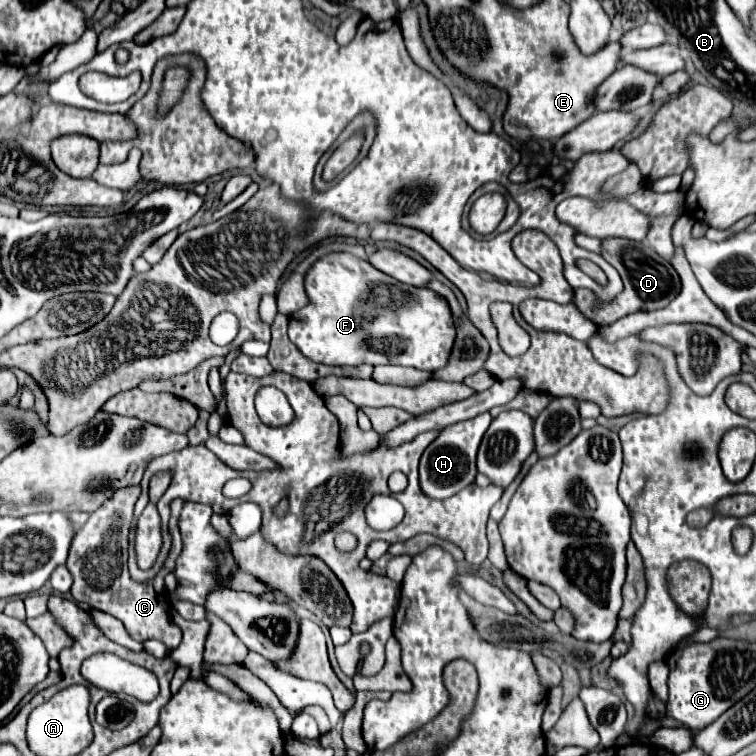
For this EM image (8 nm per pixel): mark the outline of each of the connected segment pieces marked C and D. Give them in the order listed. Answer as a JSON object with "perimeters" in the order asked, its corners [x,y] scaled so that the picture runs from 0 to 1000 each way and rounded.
{"perimeters":[[[[168,643],[155,648],[99,704],[91,725],[91,738],[89,738],[89,751],[97,759],[94,788],[110,804],[128,804],[134,810],[142,810],[157,817],[176,847],[192,849],[202,844],[216,849],[224,860],[231,860],[239,849],[239,833],[226,823],[226,815],[224,815],[226,796],[216,772],[218,759],[229,754],[231,743],[218,741],[208,762],[194,770],[179,770],[168,754],[171,698],[176,690],[176,669],[184,653],[187,653],[184,643]]],[[[800,315],[795,320],[795,339],[800,339],[800,344],[816,354],[816,360],[824,368],[827,384],[806,405],[795,405],[795,407],[790,407],[791,399],[784,386],[771,381],[758,384],[758,402],[787,431],[806,431],[816,421],[824,421],[845,410],[872,410],[882,405],[901,384],[901,373],[893,354],[880,341],[874,341],[866,331],[853,328],[853,323],[848,320],[829,315]]]]}

